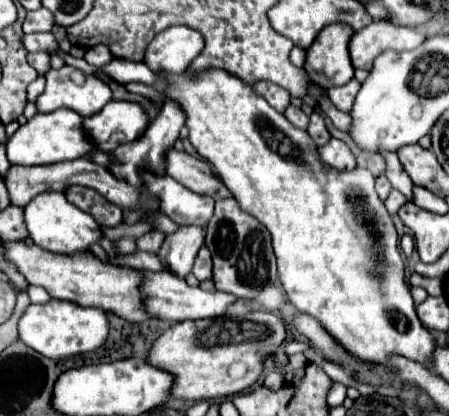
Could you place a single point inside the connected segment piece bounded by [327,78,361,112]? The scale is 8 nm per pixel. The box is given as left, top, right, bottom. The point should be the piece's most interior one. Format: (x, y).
(342, 96)

